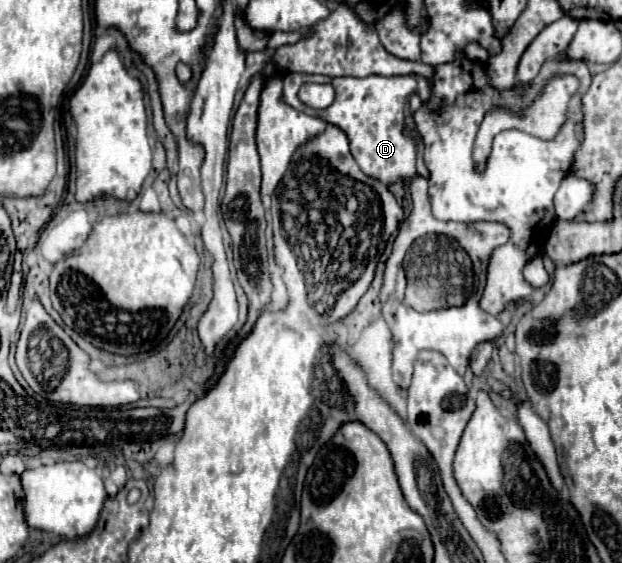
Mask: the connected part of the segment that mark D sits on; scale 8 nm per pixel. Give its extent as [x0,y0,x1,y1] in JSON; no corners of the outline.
[283,73,415,187]

